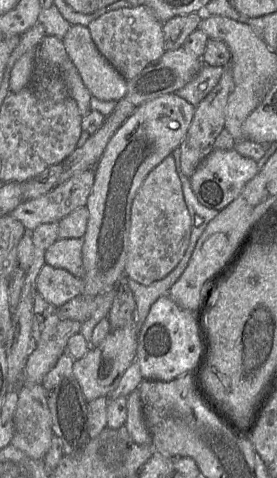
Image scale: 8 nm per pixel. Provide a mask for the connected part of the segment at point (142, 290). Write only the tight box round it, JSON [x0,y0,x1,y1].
[127,250,193,333]

